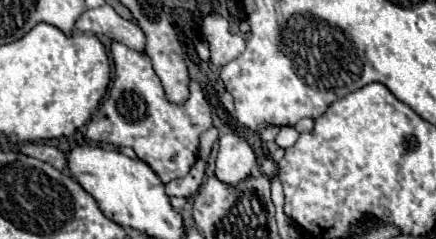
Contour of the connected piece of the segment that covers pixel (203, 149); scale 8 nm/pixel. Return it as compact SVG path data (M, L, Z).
M211 127L205 133L200 136L200 145L198 151L198 157L205 159L210 155L213 145L218 140L218 129L215 127Z

